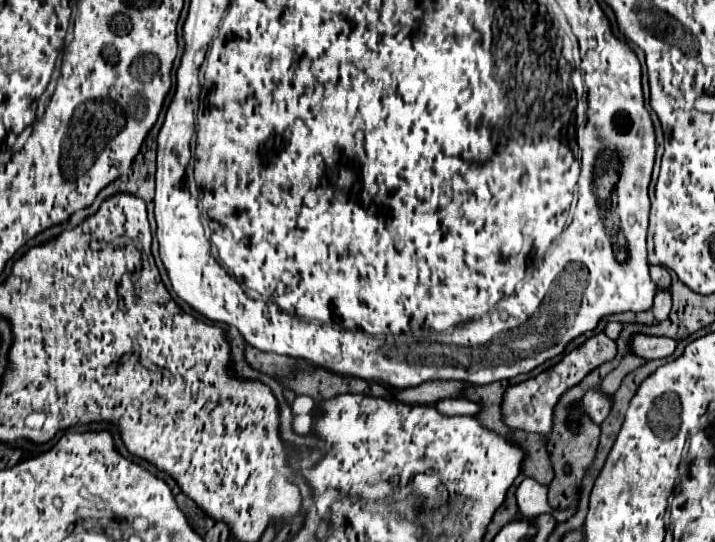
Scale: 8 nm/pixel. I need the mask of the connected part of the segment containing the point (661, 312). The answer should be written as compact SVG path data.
M657 291L653 300L652 312L654 314L654 321L652 325L662 323L668 317L668 311L672 307L671 293L664 293L664 291Z

